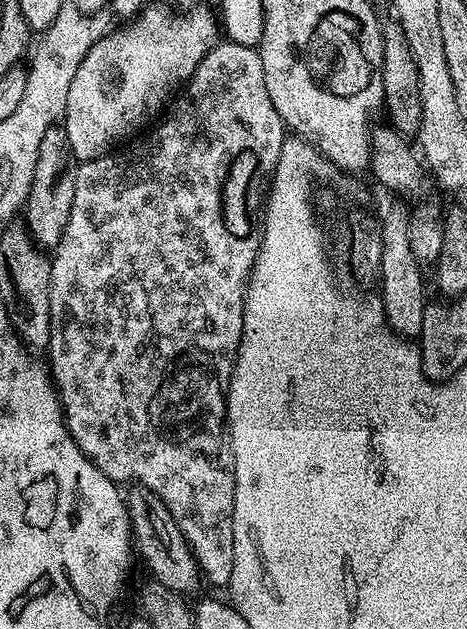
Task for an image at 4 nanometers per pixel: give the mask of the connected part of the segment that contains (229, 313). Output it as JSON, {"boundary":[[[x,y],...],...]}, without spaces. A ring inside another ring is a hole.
{"boundary":[[[218,42],[208,51],[206,58],[198,62],[191,80],[183,89],[183,96],[184,101],[177,106],[176,113],[169,120],[161,119],[147,133],[149,136],[145,140],[137,139],[132,142],[137,144],[124,146],[129,148],[121,147],[109,155],[85,160],[77,167],[70,222],[66,222],[66,230],[55,246],[56,257],[53,255],[50,260],[50,334],[46,356],[49,356],[50,375],[56,385],[56,395],[60,398],[60,409],[64,411],[64,425],[82,454],[110,479],[117,482],[128,480],[150,489],[163,502],[166,510],[170,510],[178,530],[182,530],[188,540],[203,579],[207,583],[209,580],[212,584],[226,586],[232,573],[232,519],[236,493],[232,441],[226,431],[228,384],[232,380],[232,367],[236,365],[236,355],[242,342],[248,277],[252,275],[256,256],[260,253],[262,205],[282,154],[286,129],[278,110],[274,110],[274,102],[270,102],[270,94],[266,94],[259,51],[250,46]]]}

